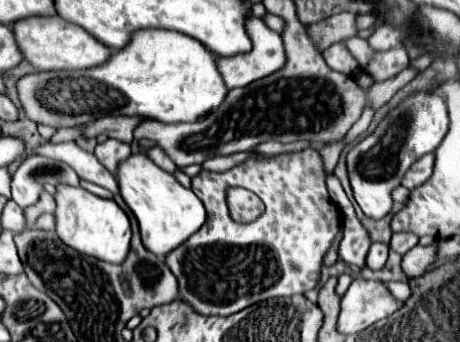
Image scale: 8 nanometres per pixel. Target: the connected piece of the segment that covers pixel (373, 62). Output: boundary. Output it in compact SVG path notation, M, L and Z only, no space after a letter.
M361 37L349 39L345 41L345 45L351 51L351 55L357 59L361 69L367 71L375 81L391 79L395 73L401 73L409 65L409 57L407 51L403 51L403 47L377 53L371 49L367 39Z

